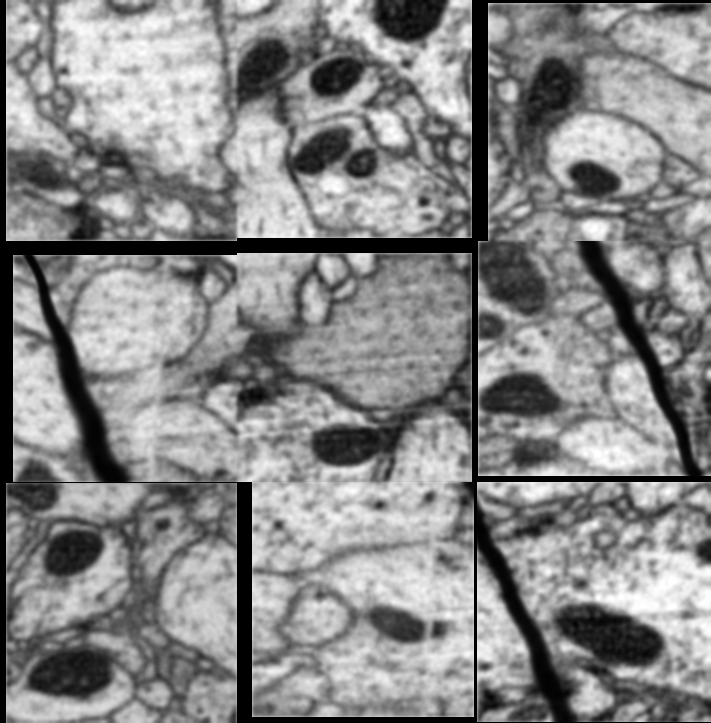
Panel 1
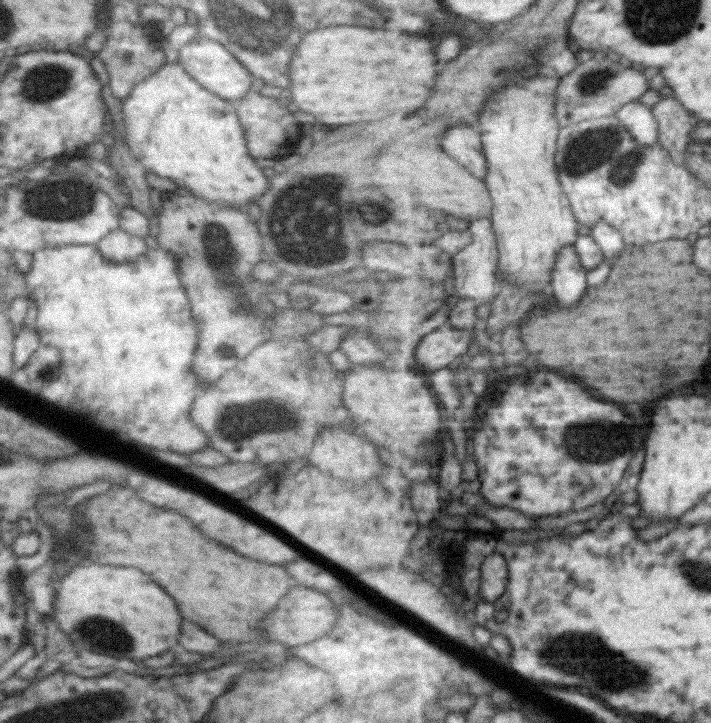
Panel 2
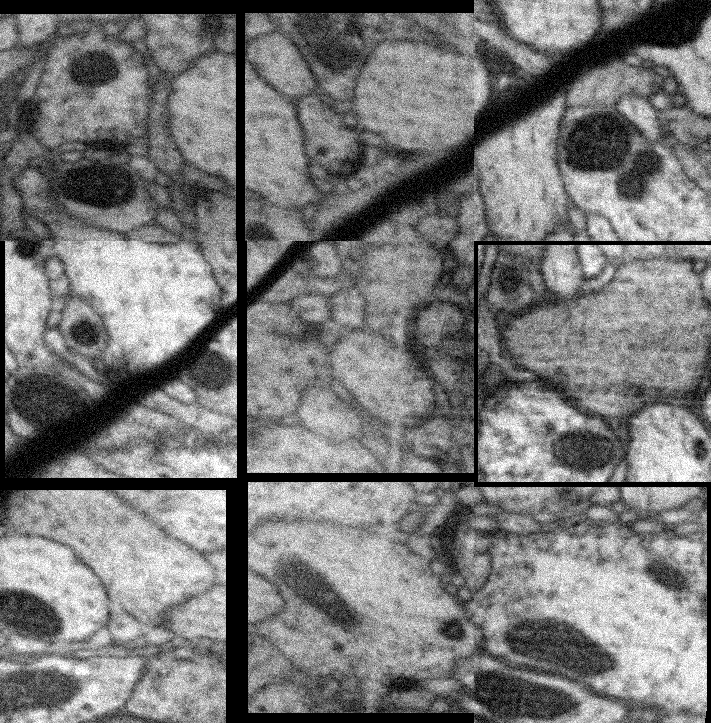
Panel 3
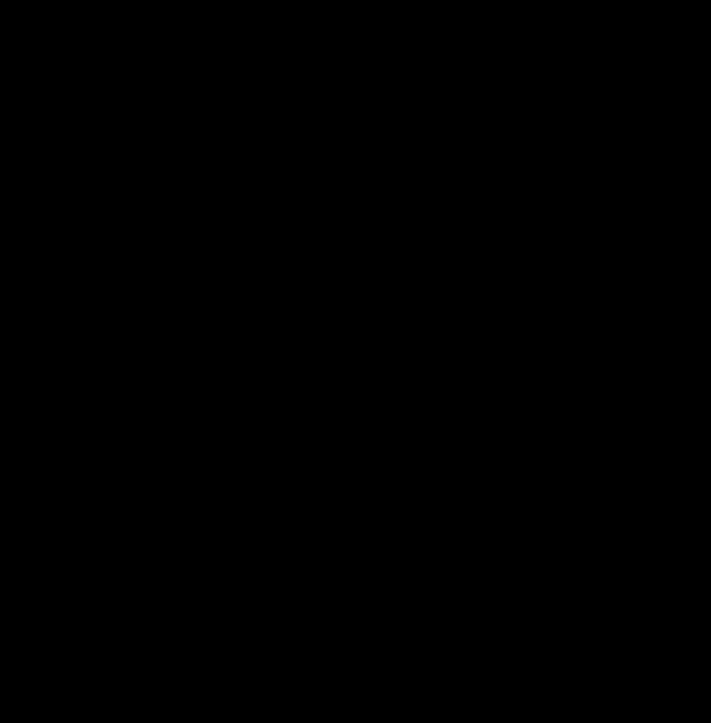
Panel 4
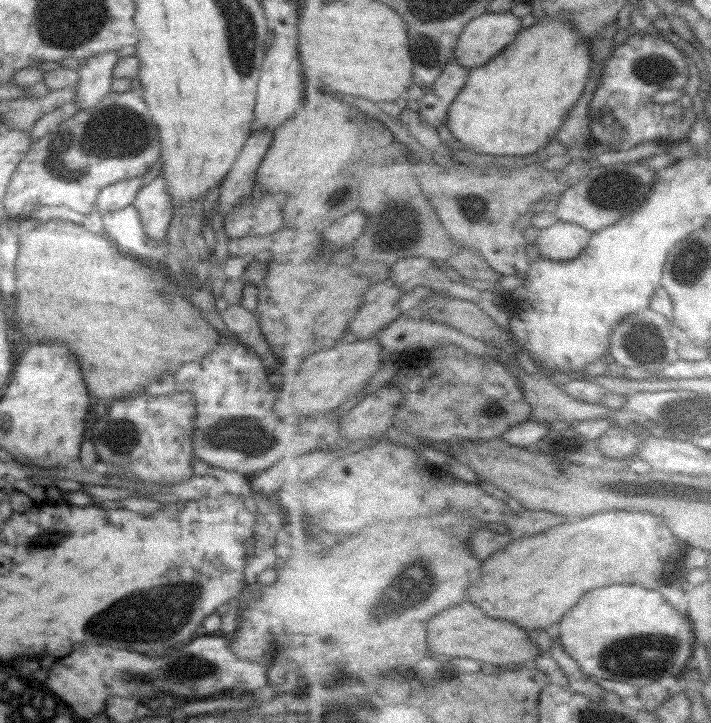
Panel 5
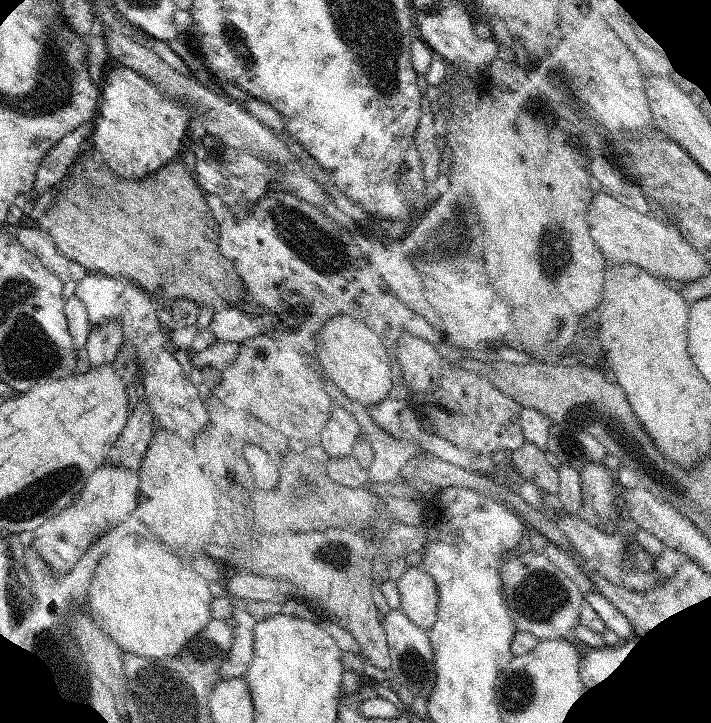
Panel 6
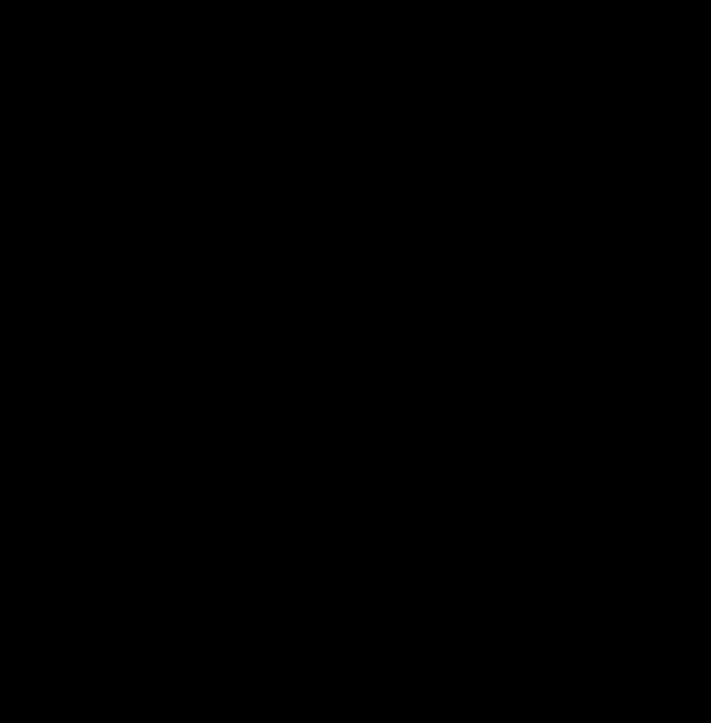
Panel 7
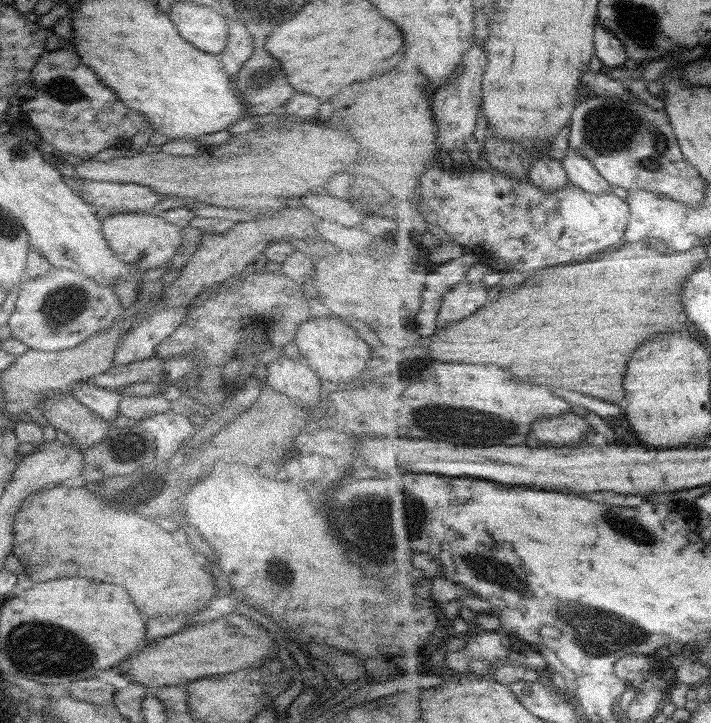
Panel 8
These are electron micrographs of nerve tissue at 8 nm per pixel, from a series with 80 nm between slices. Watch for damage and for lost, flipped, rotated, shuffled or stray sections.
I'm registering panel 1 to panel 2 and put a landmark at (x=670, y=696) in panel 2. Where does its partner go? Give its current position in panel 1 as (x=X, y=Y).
(x=671, y=661)

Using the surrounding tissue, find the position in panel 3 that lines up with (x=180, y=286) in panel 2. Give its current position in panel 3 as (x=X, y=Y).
(x=212, y=273)

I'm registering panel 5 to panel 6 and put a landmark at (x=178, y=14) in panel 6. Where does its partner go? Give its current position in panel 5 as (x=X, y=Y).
(x=3, y=519)

